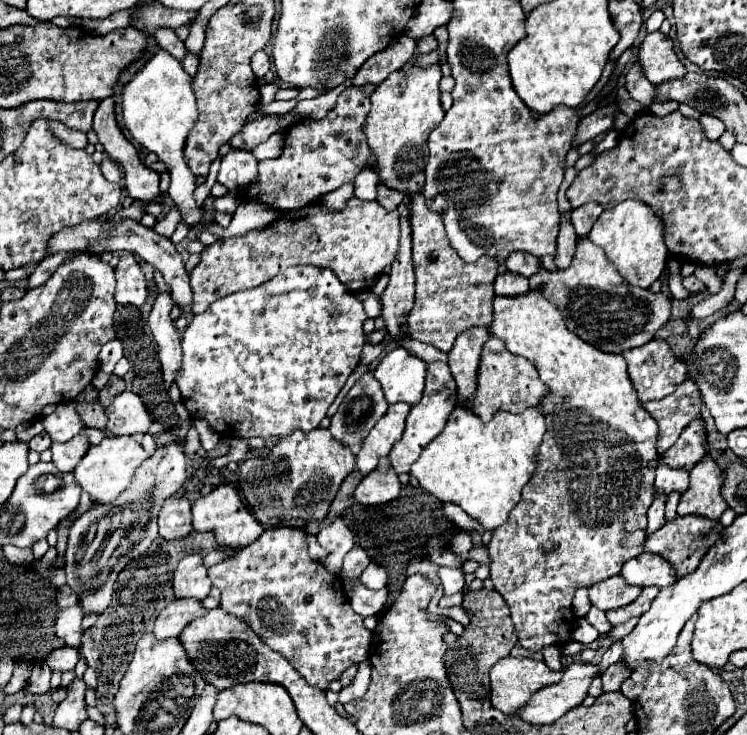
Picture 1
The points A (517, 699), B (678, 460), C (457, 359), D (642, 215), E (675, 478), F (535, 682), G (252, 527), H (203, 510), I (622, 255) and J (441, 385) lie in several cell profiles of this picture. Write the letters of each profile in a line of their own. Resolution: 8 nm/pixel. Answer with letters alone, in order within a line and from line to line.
A F
B
C
D I
E
G H
J

